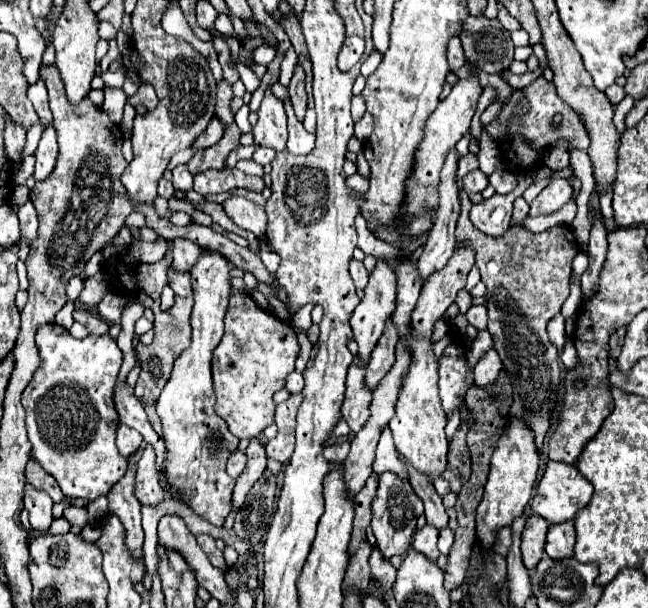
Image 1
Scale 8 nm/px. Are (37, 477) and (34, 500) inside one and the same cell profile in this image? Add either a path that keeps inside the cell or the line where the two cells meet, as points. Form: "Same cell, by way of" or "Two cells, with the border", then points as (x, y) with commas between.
Two cells, with the border (27, 482), (32, 487), (34, 487), (34, 489), (45, 491), (52, 498), (52, 501), (55, 504)

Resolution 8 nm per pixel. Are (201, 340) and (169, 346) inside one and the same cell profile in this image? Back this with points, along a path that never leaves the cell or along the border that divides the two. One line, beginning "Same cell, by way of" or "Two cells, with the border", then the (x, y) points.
Two cells, with the border (158, 400), (162, 389), (168, 383), (176, 359), (182, 354), (184, 349), (189, 347), (192, 340), (191, 310), (194, 302), (193, 296)

